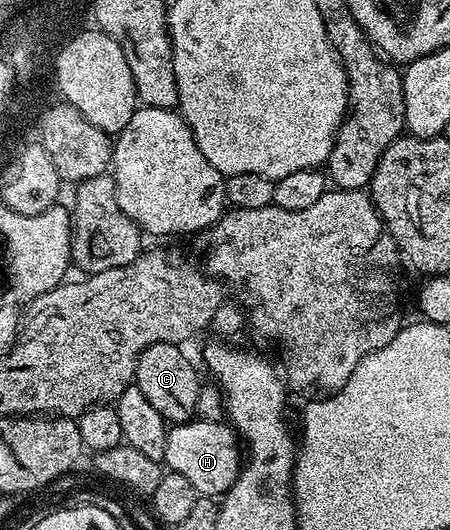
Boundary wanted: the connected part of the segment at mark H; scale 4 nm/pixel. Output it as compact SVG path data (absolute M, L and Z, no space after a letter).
M193 418L186 424L169 427L163 463L167 471L187 478L201 497L220 498L238 478L242 467L242 444L231 423Z

